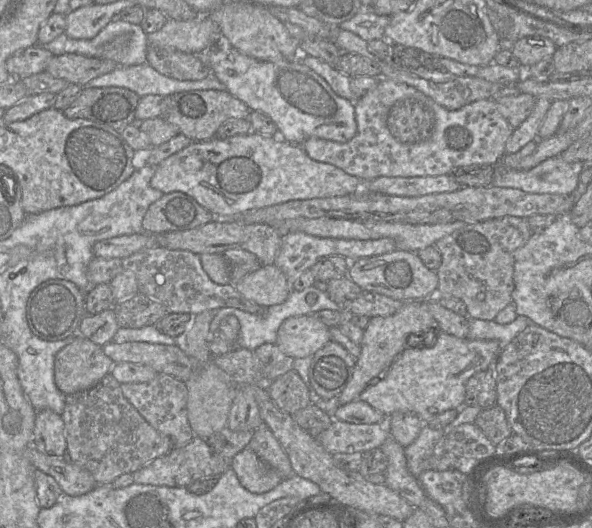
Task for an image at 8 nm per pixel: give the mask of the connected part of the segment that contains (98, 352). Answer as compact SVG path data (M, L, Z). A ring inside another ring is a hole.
M77 334L55 355L54 382L63 394L74 394L97 384L107 373L110 373L113 364L113 360L104 354L102 346Z

